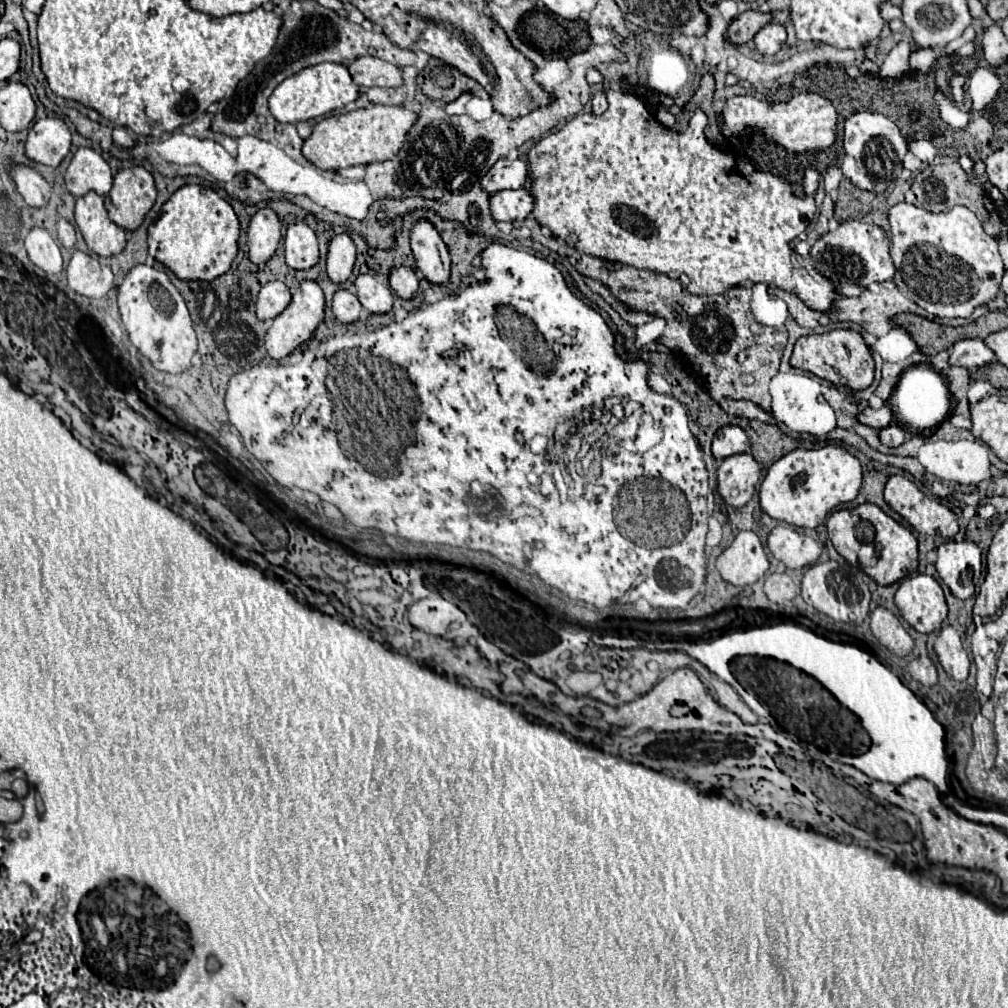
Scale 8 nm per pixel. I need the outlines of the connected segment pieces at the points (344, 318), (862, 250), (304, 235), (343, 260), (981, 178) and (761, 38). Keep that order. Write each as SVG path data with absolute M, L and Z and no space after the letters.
M338 290L334 294L332 312L338 322L344 322L344 324L356 322L360 316L360 308L362 308L362 304L358 302L358 298L350 290Z
M860 220L842 222L836 230L820 236L810 250L816 270L832 282L848 282L858 286L870 286L872 282L894 280L894 264L888 252L888 234L876 226Z
M296 222L288 226L284 236L284 248L286 248L286 264L296 270L310 268L318 262L316 234L304 222Z
M342 232L342 234L336 234L332 240L330 240L330 246L328 246L328 276L332 282L346 282L352 274L352 268L354 268L354 262L356 262L356 244L354 240Z
M976 160L976 162L974 162L974 166L972 166L972 170L968 172L968 176L970 176L970 182L972 182L972 184L976 184L976 186L984 186L984 184L988 184L986 164L984 164L982 160Z
M770 22L766 24L756 36L754 36L754 44L758 48L760 54L776 54L786 42L786 28L780 22Z

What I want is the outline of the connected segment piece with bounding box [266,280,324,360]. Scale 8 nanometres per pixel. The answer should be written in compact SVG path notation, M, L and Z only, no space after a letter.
M302 280L300 288L296 288L296 292L292 294L292 302L286 306L282 314L274 318L270 330L266 332L268 354L276 360L288 356L292 350L296 350L300 344L304 344L312 336L312 332L322 320L324 320L324 292L316 280Z

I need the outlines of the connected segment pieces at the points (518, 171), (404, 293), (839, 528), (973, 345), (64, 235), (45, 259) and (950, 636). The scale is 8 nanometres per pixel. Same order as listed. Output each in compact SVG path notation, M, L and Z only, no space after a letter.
M500 158L490 170L488 174L480 180L482 188L492 194L496 190L506 190L506 188L520 188L524 186L528 180L528 166L524 160L516 158L516 160L508 160L508 158Z
M396 266L390 270L388 276L390 288L400 296L400 298L414 298L416 290L418 290L418 276L410 266Z
M862 504L852 510L836 510L828 518L828 536L838 554L842 554L850 564L856 564L856 554L862 544L872 544L876 548L878 564L866 568L864 572L878 584L894 584L918 568L918 540L908 526L900 526L876 504Z
M980 338L958 340L952 346L952 354L950 354L950 364L952 366L980 368L980 366L986 366L986 364L992 364L992 362L996 362L994 350L990 350L986 346L986 342L980 340Z
M60 218L60 220L58 220L58 240L60 240L62 246L74 248L76 232L74 232L74 226L72 226L66 218Z
M32 228L24 240L30 260L48 274L62 272L62 254L56 240L44 228Z
M944 626L934 642L934 652L938 656L938 662L942 668L954 678L954 680L966 680L970 660L962 646L960 632L952 626Z

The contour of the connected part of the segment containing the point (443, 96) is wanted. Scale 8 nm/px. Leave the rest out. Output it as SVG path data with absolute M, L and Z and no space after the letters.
M430 58L424 72L418 76L418 86L432 100L452 102L464 92L478 98L488 98L486 90L476 80L458 72L454 66L442 64L438 58Z

